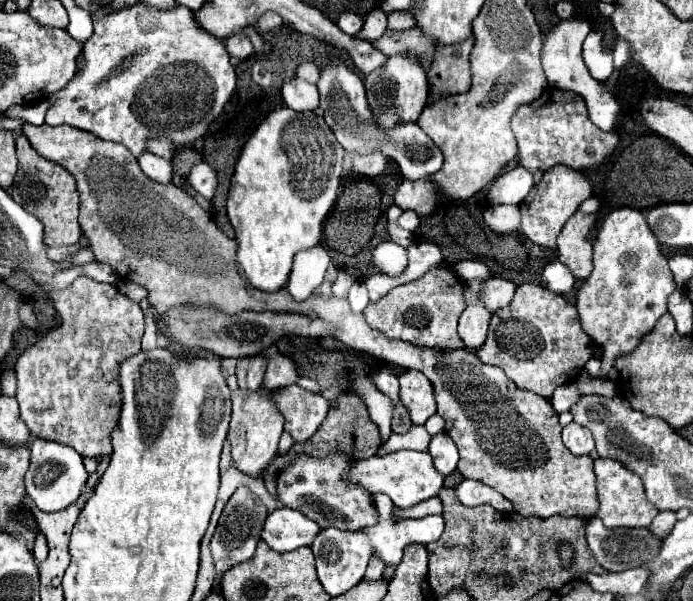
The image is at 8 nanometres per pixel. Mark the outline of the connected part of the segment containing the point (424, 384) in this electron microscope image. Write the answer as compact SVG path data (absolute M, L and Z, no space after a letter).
M407 370L399 376L401 382L401 402L407 408L413 424L425 424L429 416L435 414L435 396L431 382L417 370Z

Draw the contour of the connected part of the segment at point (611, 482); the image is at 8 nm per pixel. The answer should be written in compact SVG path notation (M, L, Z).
M597 458L595 460L595 476L597 476L597 494L599 494L599 512L597 516L603 520L607 528L645 528L653 522L653 518L659 514L659 510L647 500L641 478L623 468L621 462L613 458Z

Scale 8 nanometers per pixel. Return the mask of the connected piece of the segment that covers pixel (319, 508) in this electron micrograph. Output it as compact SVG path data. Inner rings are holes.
M335 450L323 458L299 454L289 466L277 474L277 500L293 510L303 512L307 518L315 520L321 528L339 530L363 530L379 524L379 512L373 504L371 492L363 486L347 484L345 472L353 466L353 458Z

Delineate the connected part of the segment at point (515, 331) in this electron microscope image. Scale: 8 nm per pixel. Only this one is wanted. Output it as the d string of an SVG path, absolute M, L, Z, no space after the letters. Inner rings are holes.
M521 284L515 290L511 304L497 310L491 316L487 340L483 346L477 348L475 354L481 358L481 362L491 364L491 366L499 366L507 374L507 378L517 384L517 388L535 392L535 394L549 400L557 386L567 384L567 382L575 382L575 378L581 374L585 362L591 358L591 338L583 332L575 306L567 304L563 300L563 296L543 288L539 284Z

